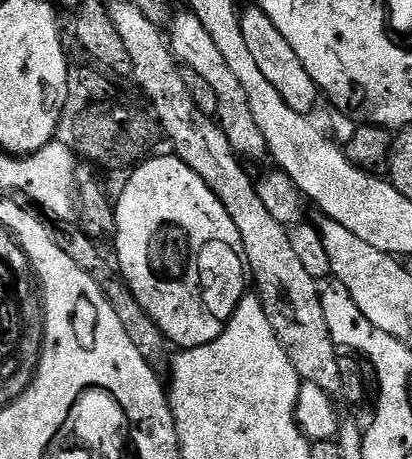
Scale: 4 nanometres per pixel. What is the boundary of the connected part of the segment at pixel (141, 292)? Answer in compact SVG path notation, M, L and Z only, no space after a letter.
M176 155L158 156L141 162L129 174L131 177L118 201L116 197L112 226L114 249L118 252L116 268L132 295L136 295L140 307L144 307L158 324L167 342L171 346L178 345L174 347L179 350L195 349L216 340L226 329L230 314L237 309L243 292L242 281L226 273L247 272L246 252L240 231L236 231L236 223L232 223L232 215L224 211L224 203L211 191L208 183L204 183L204 179Z

